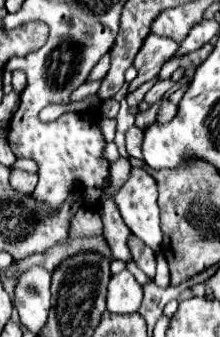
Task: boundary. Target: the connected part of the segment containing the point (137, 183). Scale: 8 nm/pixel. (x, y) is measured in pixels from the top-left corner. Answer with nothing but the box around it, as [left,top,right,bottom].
[110,167,160,251]

